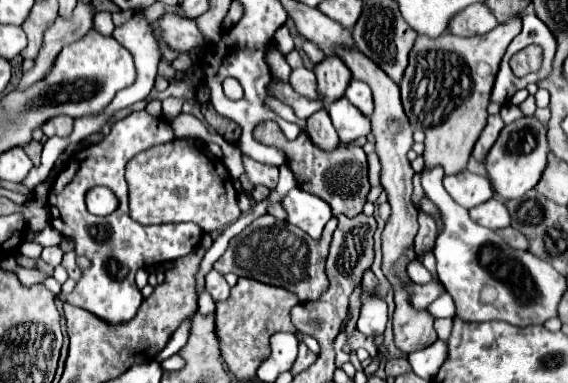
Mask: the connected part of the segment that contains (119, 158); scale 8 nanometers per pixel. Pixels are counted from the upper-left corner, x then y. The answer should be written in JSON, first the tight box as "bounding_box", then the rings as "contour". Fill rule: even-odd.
{"bounding_box":[49,112,203,324],"contour":[[[133,112],[115,122],[111,126],[111,132],[99,144],[89,144],[75,152],[65,170],[57,174],[49,192],[51,226],[75,242],[77,256],[87,256],[91,260],[91,268],[83,270],[83,276],[77,282],[75,290],[71,294],[59,294],[61,302],[85,308],[109,324],[127,322],[137,314],[143,302],[143,296],[135,284],[135,272],[139,268],[177,260],[199,246],[203,230],[197,224],[185,222],[143,226],[139,222],[133,222],[127,208],[129,200],[125,184],[125,164],[145,148],[171,142],[173,138],[173,128],[165,118],[153,118],[147,112]],[[93,186],[107,186],[117,194],[121,204],[113,214],[89,214],[89,210],[85,208],[85,194]]]}

